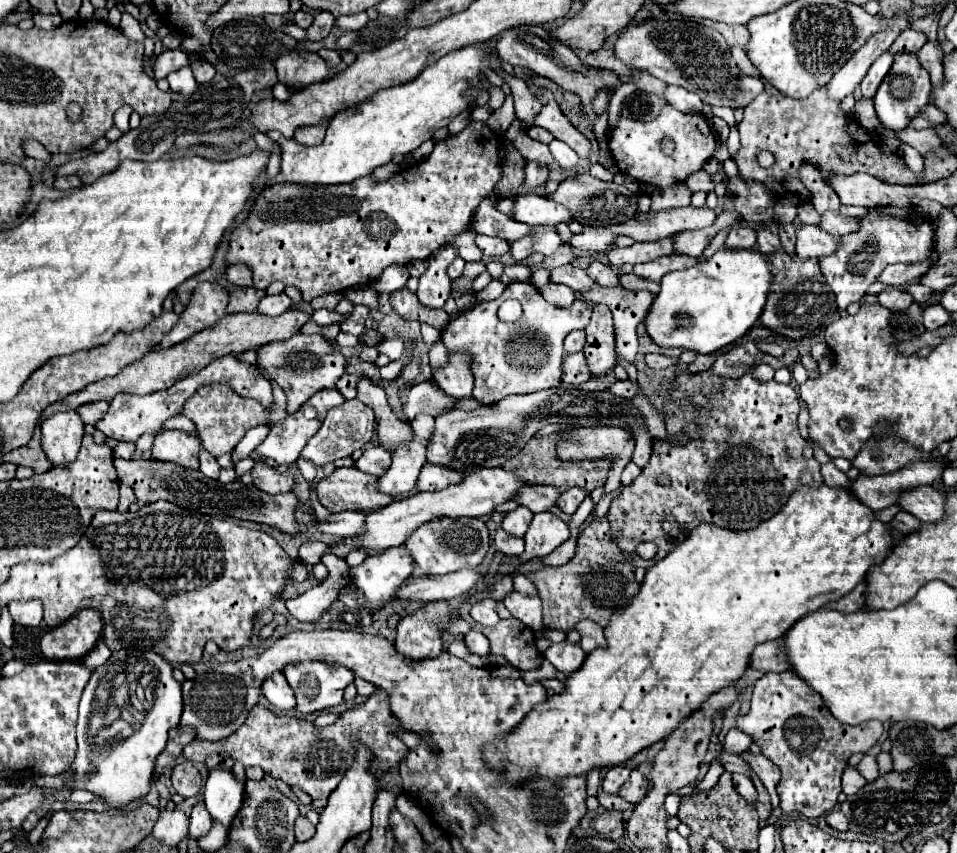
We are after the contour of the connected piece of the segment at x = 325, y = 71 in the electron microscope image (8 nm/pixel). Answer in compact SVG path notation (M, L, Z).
M306 50L282 54L274 62L274 66L278 72L278 80L292 90L304 90L314 82L324 82L332 78L332 68L328 66L328 62L318 54Z

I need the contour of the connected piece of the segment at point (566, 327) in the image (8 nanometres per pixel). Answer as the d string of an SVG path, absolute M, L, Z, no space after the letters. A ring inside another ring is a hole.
M512 282L500 298L476 302L472 308L450 320L442 330L442 342L448 352L464 352L470 356L474 398L482 404L496 404L510 394L530 394L558 386L564 358L562 342L572 330L588 326L590 312L592 310L580 300L576 300L570 308L558 308L546 302L534 284ZM506 298L516 298L524 308L522 320L516 324L502 324L496 318L496 310Z

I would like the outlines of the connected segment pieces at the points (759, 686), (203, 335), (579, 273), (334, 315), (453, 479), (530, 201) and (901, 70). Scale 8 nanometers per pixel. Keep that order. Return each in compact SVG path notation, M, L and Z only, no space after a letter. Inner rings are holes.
M792 670L764 674L756 680L752 708L748 714L738 714L734 726L752 736L762 748L762 754L782 770L782 782L776 788L782 815L796 810L808 818L818 818L836 806L838 794L842 792L840 776L848 758L856 752L868 752L882 736L880 720L868 720L858 726L838 722L826 708L822 696L808 688Z
M288 310L288 312L284 312L284 314L276 316L276 318L270 318L270 316L264 316L264 314L258 314L258 312L250 312L250 314L228 314L228 316L224 316L224 318L220 320L220 324L216 324L216 326L212 326L212 328L206 328L206 330L202 330L202 332L196 332L196 334L190 336L188 340L184 340L184 342L180 342L180 344L174 344L174 346L170 346L170 348L156 348L156 350L148 352L146 356L142 356L140 360L136 360L134 364L122 368L116 376L98 380L98 382L86 386L84 390L80 390L80 392L76 392L76 394L68 394L64 400L50 404L50 406L42 412L40 422L42 422L44 418L48 418L48 416L60 412L60 410L76 410L76 408L82 406L82 404L98 402L98 400L108 400L108 402L110 402L110 400L112 400L116 394L120 394L120 392L126 392L126 394L152 394L152 392L156 392L156 390L164 390L164 388L168 388L168 386L174 386L178 380L182 380L182 378L186 378L186 376L190 376L190 374L196 374L200 368L204 368L206 364L210 364L212 360L216 360L216 358L220 358L220 356L226 356L226 354L238 356L238 354L242 354L242 352L246 352L246 350L256 350L256 348L260 348L260 346L264 346L264 344L268 344L268 342L272 342L272 340L286 340L286 338L290 338L292 334L296 334L296 332L302 328L302 324L308 322L308 320L310 320L310 318L308 318L304 312L300 312L300 310Z
M570 264L562 266L562 268L554 268L550 272L550 280L556 284L564 284L568 288L572 288L574 292L582 292L582 290L590 290L590 288L598 288L598 284L584 274L584 270L574 268Z
M314 310L314 314L312 314L312 320L316 322L316 324L320 324L320 326L328 326L328 324L334 324L334 322L342 322L346 316L342 316L342 314L338 314L338 312L330 312L330 310Z
M426 462L422 466L422 472L416 482L418 492L438 492L448 484L458 484L462 480L460 472L454 472L452 468L444 468L440 464Z
M520 194L514 200L514 220L530 224L530 226L550 226L556 228L558 224L570 224L572 214L568 208L556 204L552 198L544 198L540 194Z
M894 56L894 64L892 64L890 72L874 96L878 120L882 122L884 128L892 130L894 134L902 132L904 128L908 128L910 120L914 116L918 116L918 112L922 112L922 108L930 102L930 92L932 92L930 76L920 66L918 58L916 56Z

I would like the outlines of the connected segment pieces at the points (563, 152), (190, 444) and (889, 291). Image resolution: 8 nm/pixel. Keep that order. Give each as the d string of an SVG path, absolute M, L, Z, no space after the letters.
M552 140L552 142L548 144L548 148L550 148L550 152L554 154L554 158L556 158L556 162L560 164L562 170L578 172L578 162L580 162L580 158L578 158L578 154L576 154L568 144L558 142L558 140Z
M164 430L156 434L152 444L152 460L174 462L184 468L198 468L200 440L182 430Z
M886 288L876 298L878 298L878 304L882 304L884 308L888 308L892 312L902 312L914 302L912 296L908 292L904 292L902 288Z

